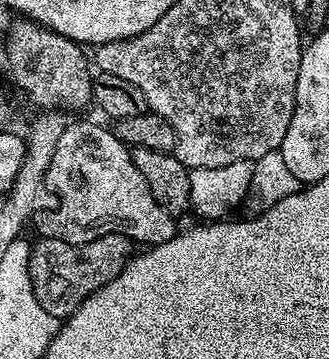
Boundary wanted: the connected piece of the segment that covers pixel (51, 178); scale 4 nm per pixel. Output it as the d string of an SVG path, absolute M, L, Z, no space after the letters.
M73 121L66 125L63 136L59 136L59 144L55 144L55 156L51 156L51 164L47 168L43 194L43 205L35 214L35 226L37 222L41 238L54 238L78 246L99 240L108 234L122 234L134 244L150 247L171 240L179 232L179 226L173 223L176 222L174 215L163 212L163 208L159 208L155 201L155 196L151 196L147 180L143 180L139 168L135 168L130 147L117 139L108 125Z

